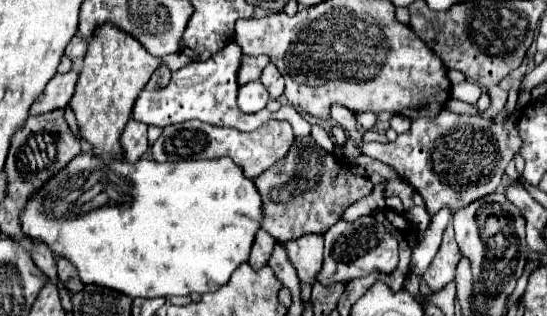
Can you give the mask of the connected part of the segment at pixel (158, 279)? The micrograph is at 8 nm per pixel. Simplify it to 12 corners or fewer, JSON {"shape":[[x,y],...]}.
{"shape":[[90,153],[20,211],[84,285],[210,293],[262,199],[228,157]]}

